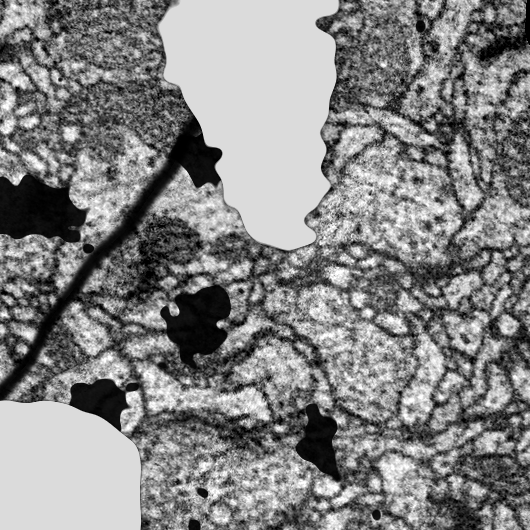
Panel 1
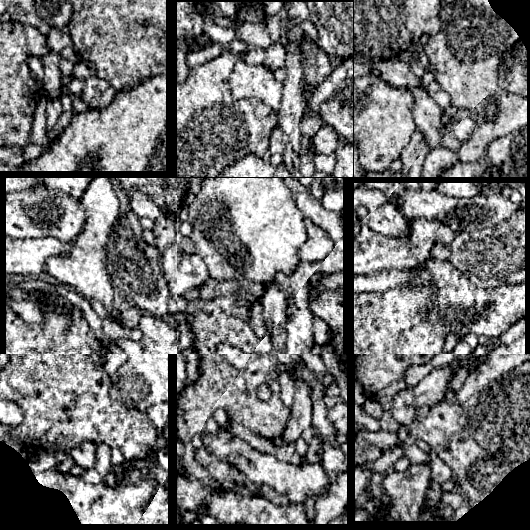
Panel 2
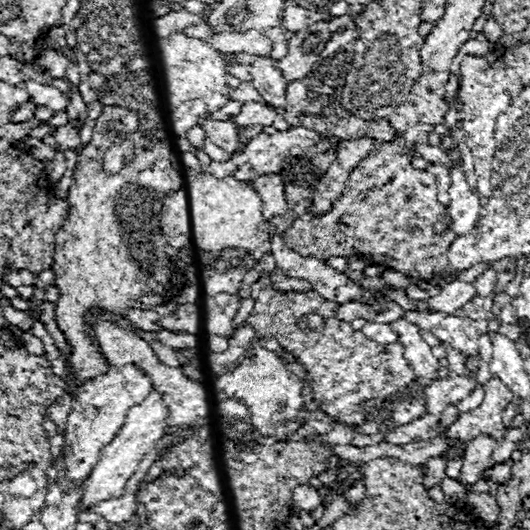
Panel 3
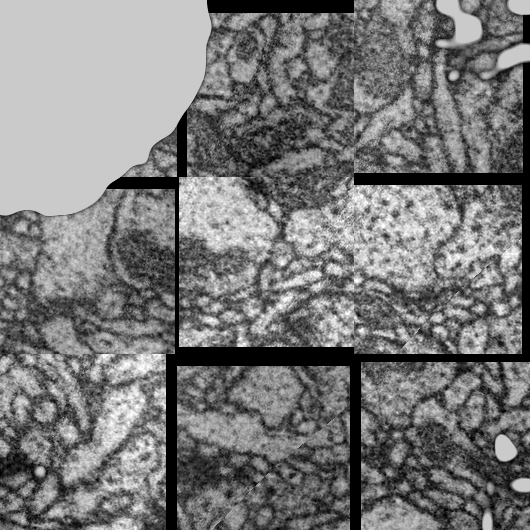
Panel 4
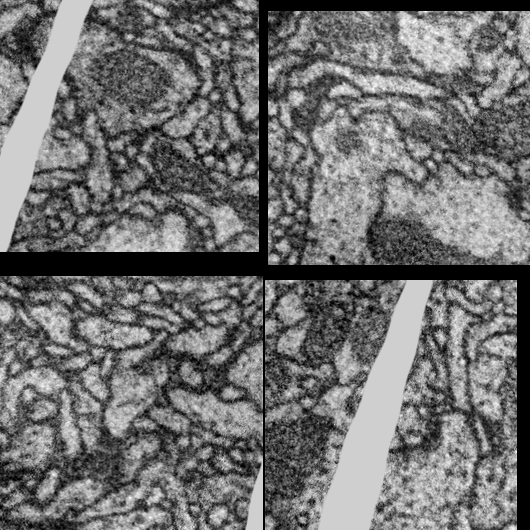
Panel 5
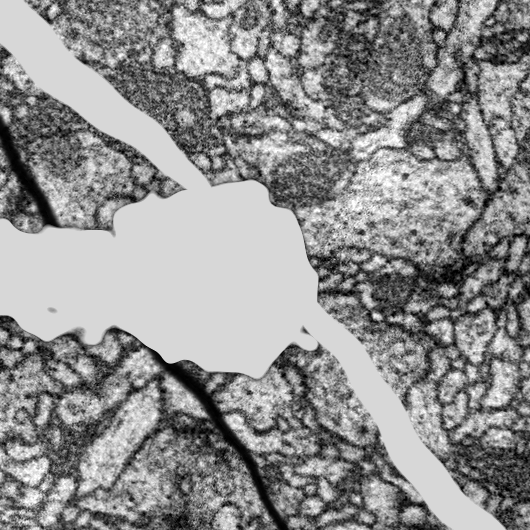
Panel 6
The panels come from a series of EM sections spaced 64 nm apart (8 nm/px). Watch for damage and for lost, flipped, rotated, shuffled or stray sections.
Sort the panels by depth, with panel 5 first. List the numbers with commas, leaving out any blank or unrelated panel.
5, 4, 6, 1, 3, 2

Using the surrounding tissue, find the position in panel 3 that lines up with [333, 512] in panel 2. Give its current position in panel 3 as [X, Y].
[514, 364]

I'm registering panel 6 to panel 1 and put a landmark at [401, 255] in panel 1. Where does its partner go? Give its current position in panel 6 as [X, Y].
[413, 257]

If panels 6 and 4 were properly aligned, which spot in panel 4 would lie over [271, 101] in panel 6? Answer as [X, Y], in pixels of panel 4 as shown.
[275, 121]

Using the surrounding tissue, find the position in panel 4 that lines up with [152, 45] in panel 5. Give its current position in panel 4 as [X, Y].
[389, 335]

